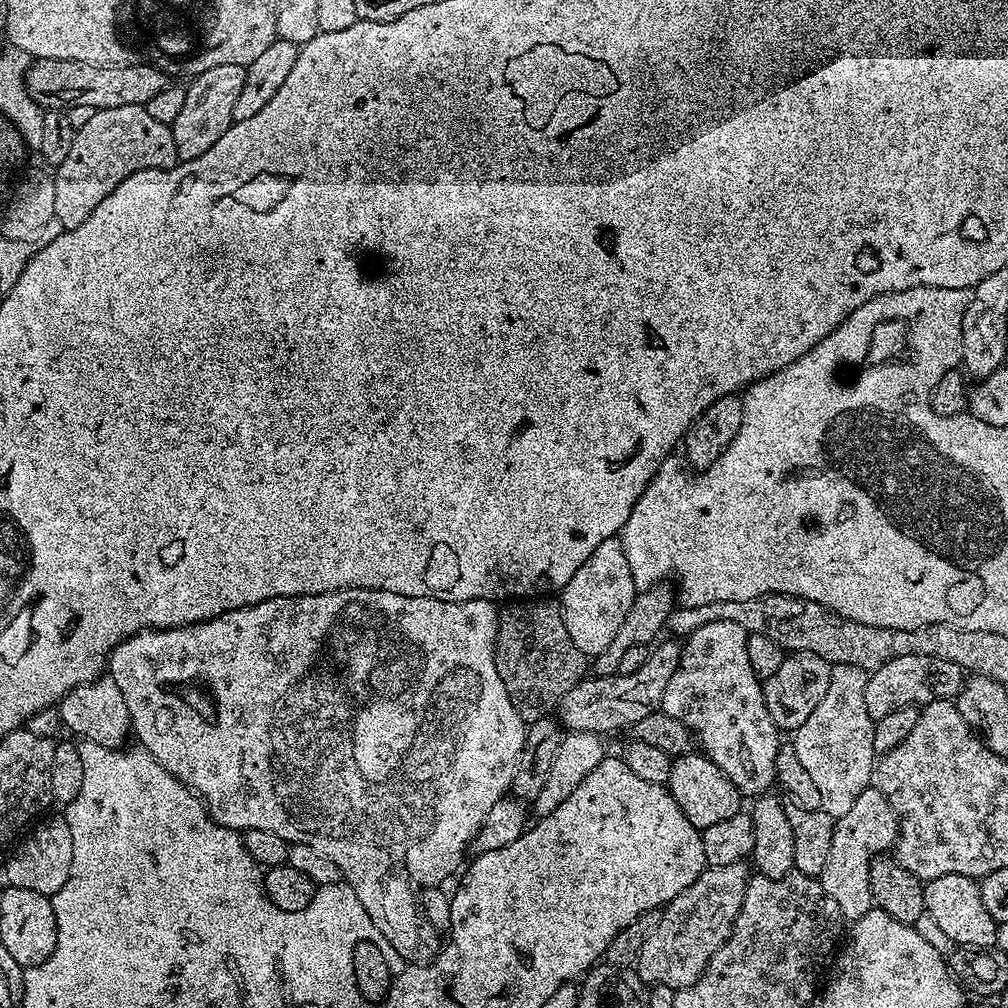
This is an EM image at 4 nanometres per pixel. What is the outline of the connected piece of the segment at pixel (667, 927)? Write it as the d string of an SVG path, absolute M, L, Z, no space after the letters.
M744 862L731 864L730 866L714 866L713 868L705 867L702 875L700 875L694 883L690 886L686 886L686 890L682 890L682 894L678 894L678 898L674 898L666 905L662 911L662 922L658 922L658 926L654 926L650 938L646 938L646 942L642 942L642 954L636 959L634 965L634 971L640 975L640 979L644 981L645 985L651 986L654 984L665 984L666 986L679 990L700 980L700 975L706 970L710 958L714 958L714 954L717 950L720 949L728 940L729 936L732 935L732 927L738 918L738 910L742 910L742 898L746 898L746 886L750 879L750 868L748 872L747 867L749 868L749 865Z

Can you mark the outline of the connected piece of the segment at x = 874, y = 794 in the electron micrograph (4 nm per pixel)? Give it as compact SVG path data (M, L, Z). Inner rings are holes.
M869 786L858 794L854 806L846 810L834 823L834 838L830 842L830 855L822 874L820 885L838 902L838 910L845 921L855 922L874 906L870 894L870 862L875 856L883 856L895 845L900 835L900 824L894 810L880 789Z

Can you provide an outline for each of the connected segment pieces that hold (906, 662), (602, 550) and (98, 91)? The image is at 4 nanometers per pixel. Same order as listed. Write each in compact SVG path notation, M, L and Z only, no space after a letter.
M906 654L902 658L890 658L882 666L871 669L866 682L866 714L870 714L873 722L886 718L896 708L923 706L931 700L946 700L955 697L964 687L966 673L954 662L946 662L942 658L923 656L922 654Z
M619 539L602 542L560 592L566 630L569 631L574 646L582 650L585 657L595 658L606 651L614 640L614 634L621 629L637 593L636 580L632 577L630 562L623 554Z
M32 60L28 73L24 75L24 84L28 87L30 98L44 110L67 110L73 104L78 106L94 106L95 108L113 108L114 106L138 106L142 108L150 98L154 98L163 88L168 87L170 77L163 67L152 62L135 64L91 64L90 62L74 62L73 60Z

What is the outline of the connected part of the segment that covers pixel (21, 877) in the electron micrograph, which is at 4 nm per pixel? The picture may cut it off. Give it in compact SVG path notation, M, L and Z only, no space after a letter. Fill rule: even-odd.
M63 815L51 816L41 819L11 849L12 857L4 864L7 887L34 890L34 894L51 898L58 890L62 890L62 886L66 886L66 878L70 878L70 862L74 858L74 838L70 838L70 826L64 821Z

